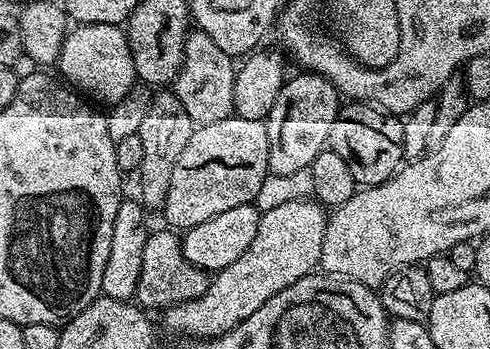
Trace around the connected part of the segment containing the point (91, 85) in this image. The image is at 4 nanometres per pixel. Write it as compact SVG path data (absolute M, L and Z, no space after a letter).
M82 23L72 27L61 45L57 66L61 68L70 85L90 99L95 98L108 105L121 100L137 80L129 41L120 25Z

